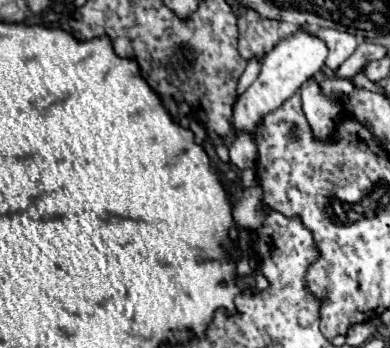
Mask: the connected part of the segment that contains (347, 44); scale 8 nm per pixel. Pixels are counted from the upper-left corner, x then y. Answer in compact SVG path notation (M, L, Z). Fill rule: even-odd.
M318 30L316 32L328 46L328 58L326 58L326 66L330 70L340 68L340 64L344 64L344 60L348 60L348 56L352 56L352 52L358 48L356 36L348 34L348 32L340 32L340 30Z

